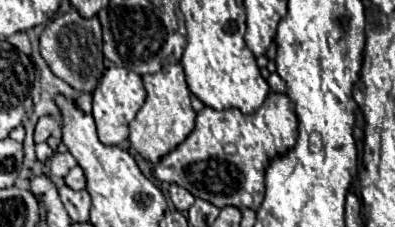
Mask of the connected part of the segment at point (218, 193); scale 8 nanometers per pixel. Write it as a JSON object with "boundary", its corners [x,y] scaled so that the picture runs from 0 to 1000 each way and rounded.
{"boundary":[[[684,405],[668,458],[638,502],[618,502],[603,476],[542,485],[516,467],[496,511],[496,564],[385,731],[385,775],[400,802],[451,811],[547,916],[613,916],[613,863],[633,855],[633,916],[653,925],[668,881],[668,758],[684,696],[729,670],[749,634],[749,599],[754,520],[744,449],[724,414]]]}

